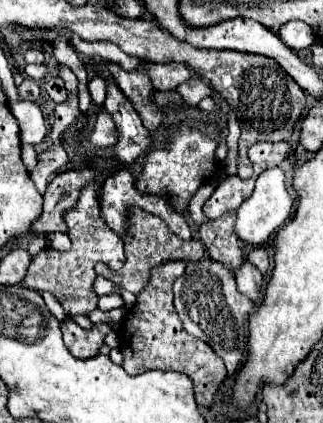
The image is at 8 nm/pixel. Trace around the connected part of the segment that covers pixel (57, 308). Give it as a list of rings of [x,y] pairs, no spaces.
[[[43,293],[43,299],[45,299],[45,303],[47,303],[47,307],[49,307],[49,311],[59,319],[59,321],[63,321],[65,317],[67,317],[67,313],[65,313],[65,309],[63,309],[63,305],[55,299],[55,295],[51,295],[51,293]]]

